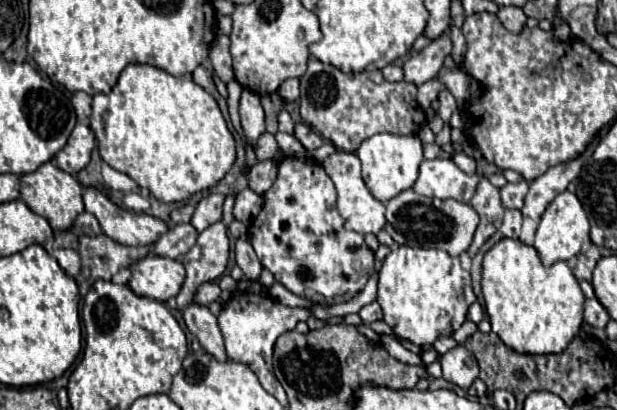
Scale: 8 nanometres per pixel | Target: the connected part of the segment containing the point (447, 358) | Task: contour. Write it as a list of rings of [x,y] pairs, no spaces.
[[[457,346],[447,354],[443,354],[441,368],[443,368],[443,378],[451,384],[457,384],[463,390],[467,390],[479,376],[477,360],[465,346]]]

